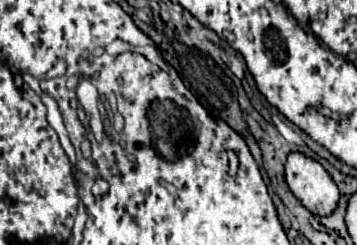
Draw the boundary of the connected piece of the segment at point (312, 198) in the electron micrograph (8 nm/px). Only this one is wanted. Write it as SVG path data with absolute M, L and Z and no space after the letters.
M291 153L285 165L285 177L293 195L313 215L331 215L339 203L339 189L329 173L303 153Z

